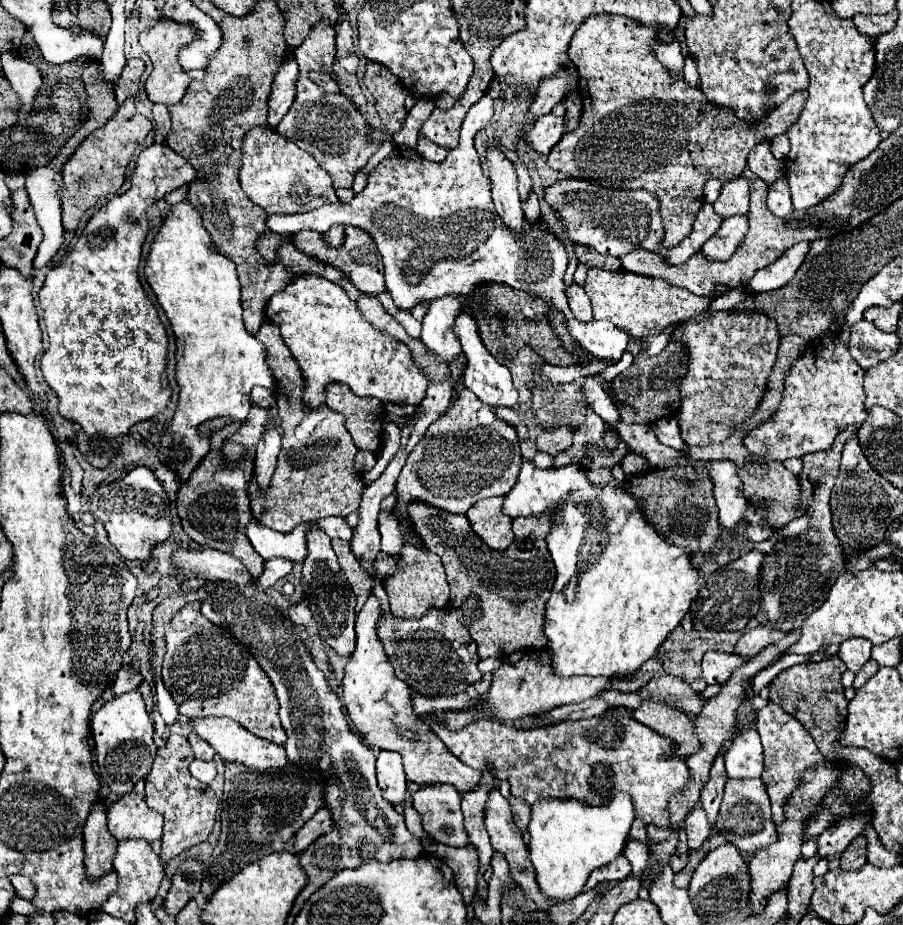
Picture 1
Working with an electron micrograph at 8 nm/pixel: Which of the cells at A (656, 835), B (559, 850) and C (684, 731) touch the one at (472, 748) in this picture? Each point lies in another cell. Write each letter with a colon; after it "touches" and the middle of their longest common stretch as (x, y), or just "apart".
A: touches (657, 826)
B: touches (597, 805)
C: touches (659, 734)

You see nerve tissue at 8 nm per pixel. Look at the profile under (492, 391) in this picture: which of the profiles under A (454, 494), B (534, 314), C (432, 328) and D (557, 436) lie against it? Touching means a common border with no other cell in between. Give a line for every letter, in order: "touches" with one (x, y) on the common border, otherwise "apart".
A: touches (469, 389)
B: touches (481, 338)
C: touches (453, 331)
D: apart

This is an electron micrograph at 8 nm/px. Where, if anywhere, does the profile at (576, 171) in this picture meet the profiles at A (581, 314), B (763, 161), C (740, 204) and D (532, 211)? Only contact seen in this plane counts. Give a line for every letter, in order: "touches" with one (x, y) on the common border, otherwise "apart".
A: apart
B: touches (753, 147)
C: touches (732, 179)
D: apart

